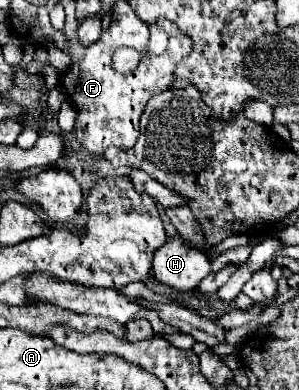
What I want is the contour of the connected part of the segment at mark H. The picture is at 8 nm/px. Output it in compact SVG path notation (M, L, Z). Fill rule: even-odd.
M174 235L154 251L154 279L178 291L190 291L198 287L198 283L210 271L212 267L208 257L202 251L188 247L180 235Z

